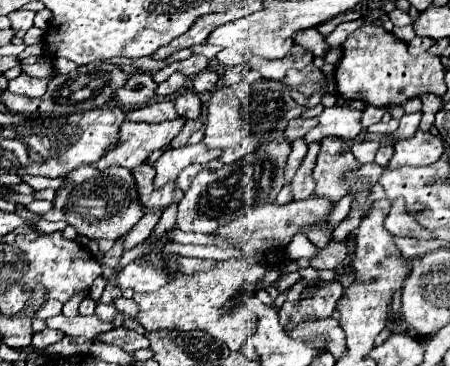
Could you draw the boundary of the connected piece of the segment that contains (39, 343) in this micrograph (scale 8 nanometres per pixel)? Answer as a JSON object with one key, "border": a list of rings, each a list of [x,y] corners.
{"border":[[[46,328],[46,330],[42,330],[42,332],[36,332],[34,336],[32,336],[32,346],[36,348],[36,350],[44,350],[44,348],[48,348],[48,346],[52,346],[52,344],[56,344],[58,340],[62,340],[62,332],[60,330],[52,330],[52,328]]]}

